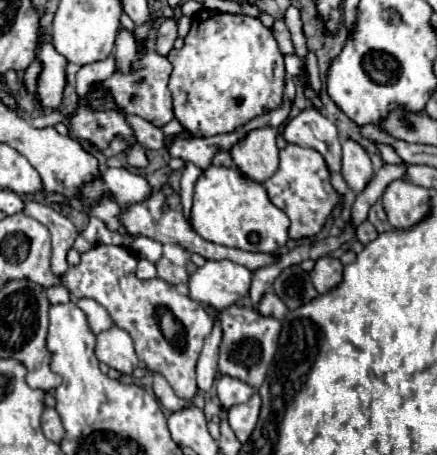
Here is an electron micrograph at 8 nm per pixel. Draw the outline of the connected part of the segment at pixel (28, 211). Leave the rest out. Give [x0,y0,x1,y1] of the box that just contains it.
[22,199,78,275]

